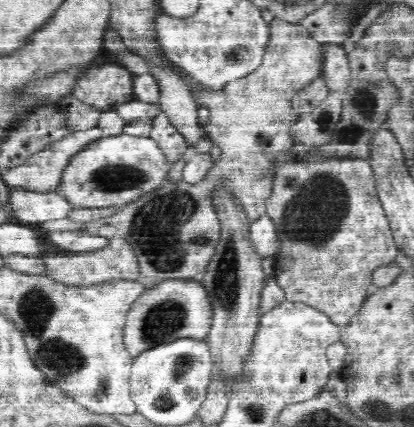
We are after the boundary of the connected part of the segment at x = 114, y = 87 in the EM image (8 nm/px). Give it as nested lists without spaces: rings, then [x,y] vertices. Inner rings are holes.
[[[122,65],[94,67],[80,79],[73,95],[96,110],[117,110],[117,106],[135,98],[135,74]]]

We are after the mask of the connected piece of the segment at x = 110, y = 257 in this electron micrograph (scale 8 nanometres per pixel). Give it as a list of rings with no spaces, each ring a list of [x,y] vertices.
[[[113,238],[112,244],[104,250],[84,253],[58,252],[55,255],[46,256],[44,263],[48,266],[48,277],[64,285],[84,286],[99,284],[112,278],[123,280],[140,278],[139,263],[133,249],[124,238]]]

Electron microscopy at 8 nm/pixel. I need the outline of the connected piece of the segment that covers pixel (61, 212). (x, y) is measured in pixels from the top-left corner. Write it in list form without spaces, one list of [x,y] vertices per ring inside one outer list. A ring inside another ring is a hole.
[[[12,189],[10,200],[13,216],[18,222],[36,226],[48,220],[68,218],[75,208],[66,196],[58,192]]]

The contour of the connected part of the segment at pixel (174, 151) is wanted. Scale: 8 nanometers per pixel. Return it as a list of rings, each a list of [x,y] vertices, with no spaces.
[[[161,110],[151,118],[150,136],[167,152],[171,160],[178,160],[188,146],[187,138],[175,127],[167,112]]]

